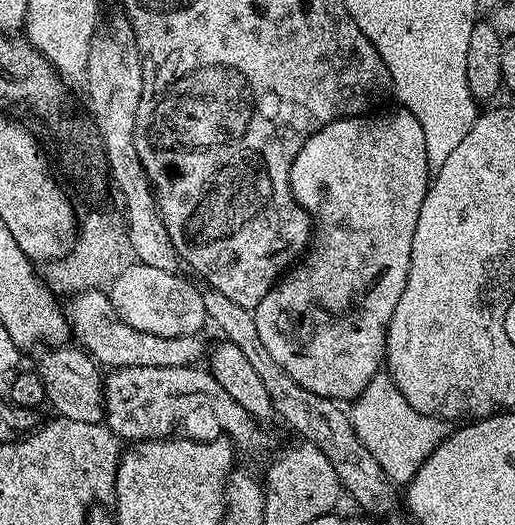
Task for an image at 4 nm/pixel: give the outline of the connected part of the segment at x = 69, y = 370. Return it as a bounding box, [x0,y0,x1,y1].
[35,345,105,424]

